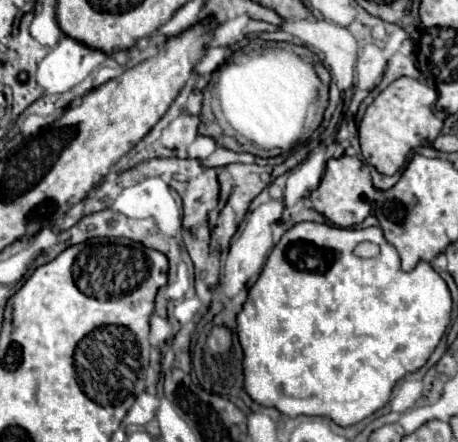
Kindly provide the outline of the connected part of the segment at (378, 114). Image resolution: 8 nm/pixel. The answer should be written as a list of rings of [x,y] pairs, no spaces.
[[[406,76],[394,80],[386,90],[382,90],[368,106],[358,128],[364,160],[380,174],[392,176],[404,168],[410,150],[418,146],[432,146],[442,130],[442,120],[432,112],[436,98],[438,92],[432,86]]]

